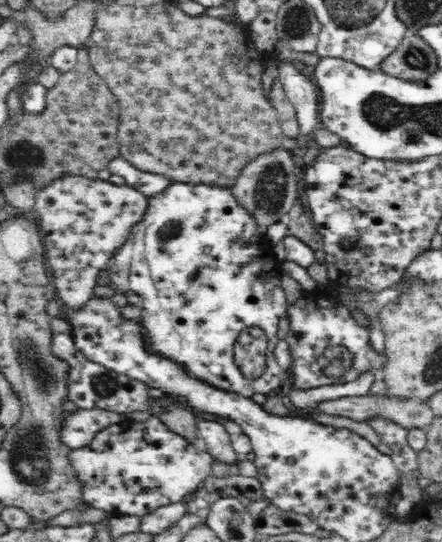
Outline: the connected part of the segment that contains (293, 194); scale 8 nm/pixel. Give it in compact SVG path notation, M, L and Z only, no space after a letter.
M280 143L280 147L256 155L235 177L232 185L234 194L246 208L250 208L256 214L264 231L269 223L285 219L297 198L300 179L298 179L298 165L293 154L294 152L289 151Z

